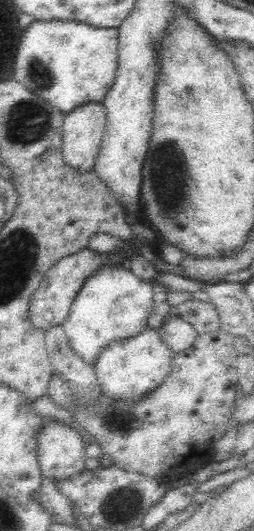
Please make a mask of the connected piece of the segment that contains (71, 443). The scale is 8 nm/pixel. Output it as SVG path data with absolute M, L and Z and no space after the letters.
M51 417L47 424L39 425L36 441L38 444L38 463L41 475L45 478L56 478L60 481L86 474L86 448L82 435L73 427Z

